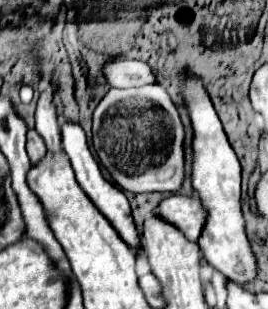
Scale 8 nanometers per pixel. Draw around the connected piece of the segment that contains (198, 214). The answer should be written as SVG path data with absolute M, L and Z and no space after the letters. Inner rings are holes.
M171 195L161 205L157 205L155 213L159 213L159 217L167 223L181 229L189 241L197 241L203 225L207 223L207 209L203 209L203 203L197 197Z

